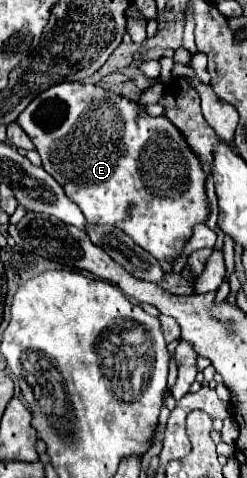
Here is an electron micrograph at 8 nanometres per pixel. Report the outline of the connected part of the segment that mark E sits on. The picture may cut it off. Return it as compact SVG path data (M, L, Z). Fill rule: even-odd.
M65 81L39 93L19 115L17 123L35 143L43 159L43 169L63 187L65 195L77 203L89 223L121 227L155 259L173 261L189 241L193 225L207 221L205 173L201 171L197 155L189 151L181 133L165 117L149 117L141 105L97 85ZM129 203L135 203L131 211Z

